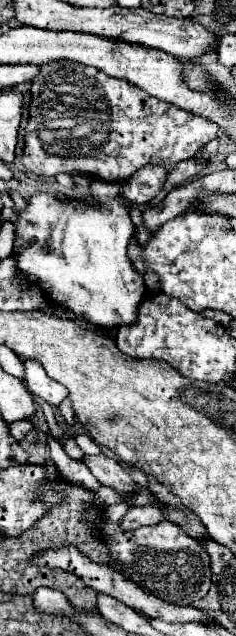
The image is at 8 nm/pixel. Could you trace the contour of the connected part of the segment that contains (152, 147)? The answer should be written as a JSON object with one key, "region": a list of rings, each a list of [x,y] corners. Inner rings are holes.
{"region":[[[55,60],[39,66],[39,74],[31,80],[31,104],[29,104],[29,122],[25,126],[25,148],[23,164],[27,170],[39,176],[55,176],[59,172],[83,172],[99,176],[107,182],[127,180],[133,172],[147,164],[159,164],[173,168],[181,160],[197,156],[205,144],[217,138],[219,126],[207,118],[201,118],[189,110],[181,110],[169,102],[163,102],[155,96],[149,96],[145,90],[129,84],[121,78],[111,78],[105,72],[69,60]],[[53,88],[67,88],[67,94],[55,94]]]}

